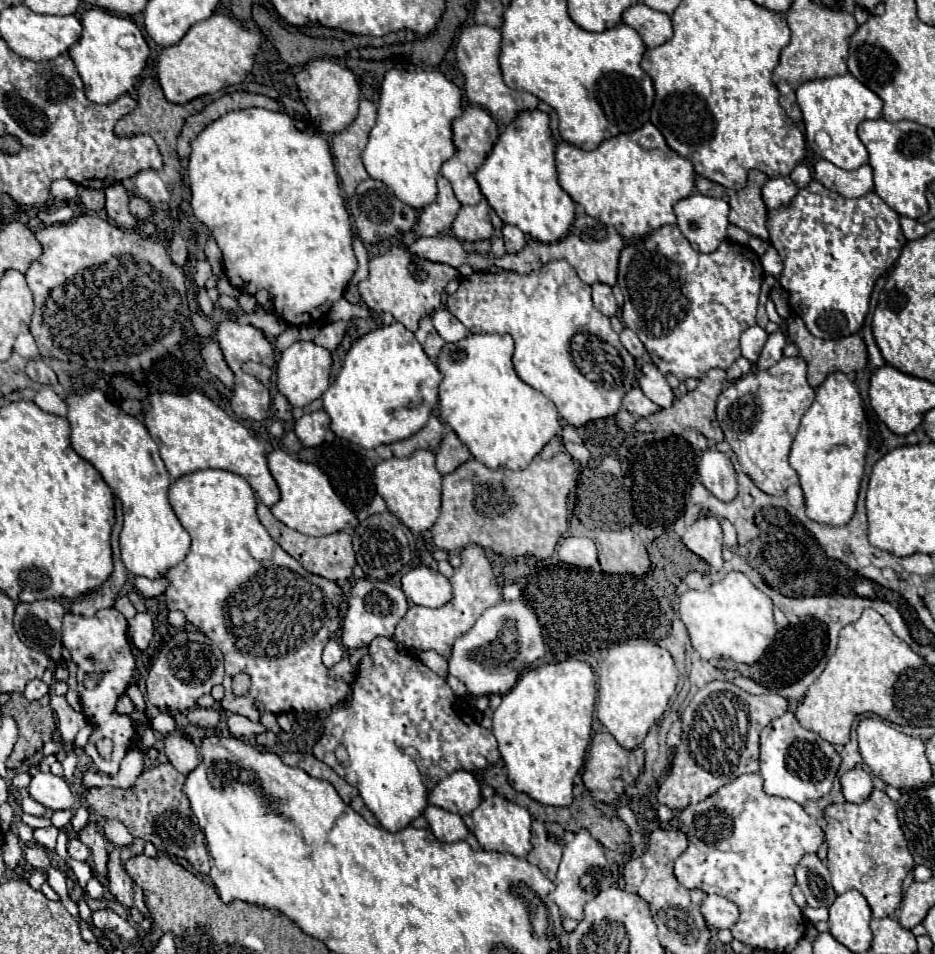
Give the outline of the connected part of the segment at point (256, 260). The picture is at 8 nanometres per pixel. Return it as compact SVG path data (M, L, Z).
M246 108L246 110L232 110L212 124L208 124L194 140L192 140L192 152L188 162L188 180L190 180L190 192L192 192L192 212L194 216L208 226L212 232L216 244L220 246L224 254L224 272L234 288L246 294L256 294L258 290L268 290L274 302L276 314L290 326L310 324L320 320L328 314L334 302L338 302L344 296L344 290L354 276L356 270L356 256L352 252L352 226L344 208L344 198L338 188L338 176L334 170L334 160L328 148L328 142L320 136L320 132L306 120L294 120L286 112L270 112L264 108Z

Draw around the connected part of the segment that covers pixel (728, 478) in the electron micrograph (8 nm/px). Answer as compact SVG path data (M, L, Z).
M706 450L700 462L700 478L702 484L722 502L730 502L738 494L736 470L732 460L720 450Z

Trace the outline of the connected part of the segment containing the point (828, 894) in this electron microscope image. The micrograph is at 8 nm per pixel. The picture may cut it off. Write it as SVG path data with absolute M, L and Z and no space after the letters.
M806 854L802 858L796 868L796 882L812 908L828 908L836 898L836 892L830 884L830 872L816 854Z

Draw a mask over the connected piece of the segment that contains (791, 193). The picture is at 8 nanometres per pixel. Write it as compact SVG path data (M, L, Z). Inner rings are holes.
M770 178L764 186L762 186L762 198L768 210L772 208L780 208L790 204L790 200L796 196L798 188L790 178Z

